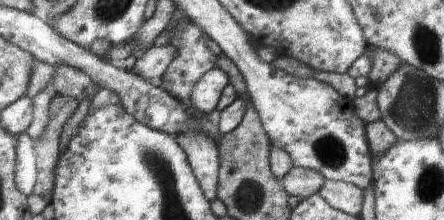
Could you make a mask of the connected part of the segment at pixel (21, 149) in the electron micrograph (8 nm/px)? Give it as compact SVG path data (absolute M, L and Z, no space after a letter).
M24 132L17 136L16 181L20 191L27 196L35 193L39 178L39 161L33 144L34 138Z

